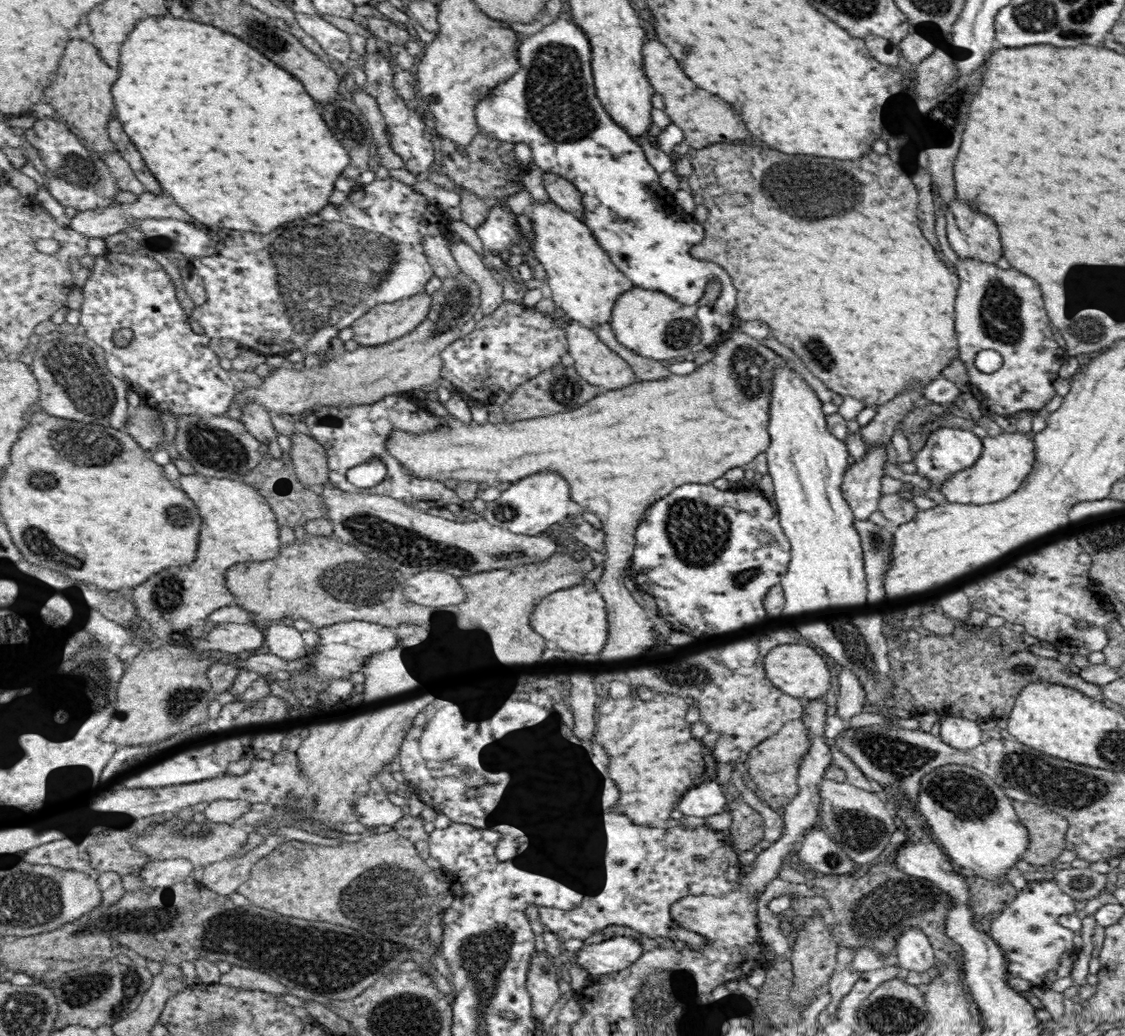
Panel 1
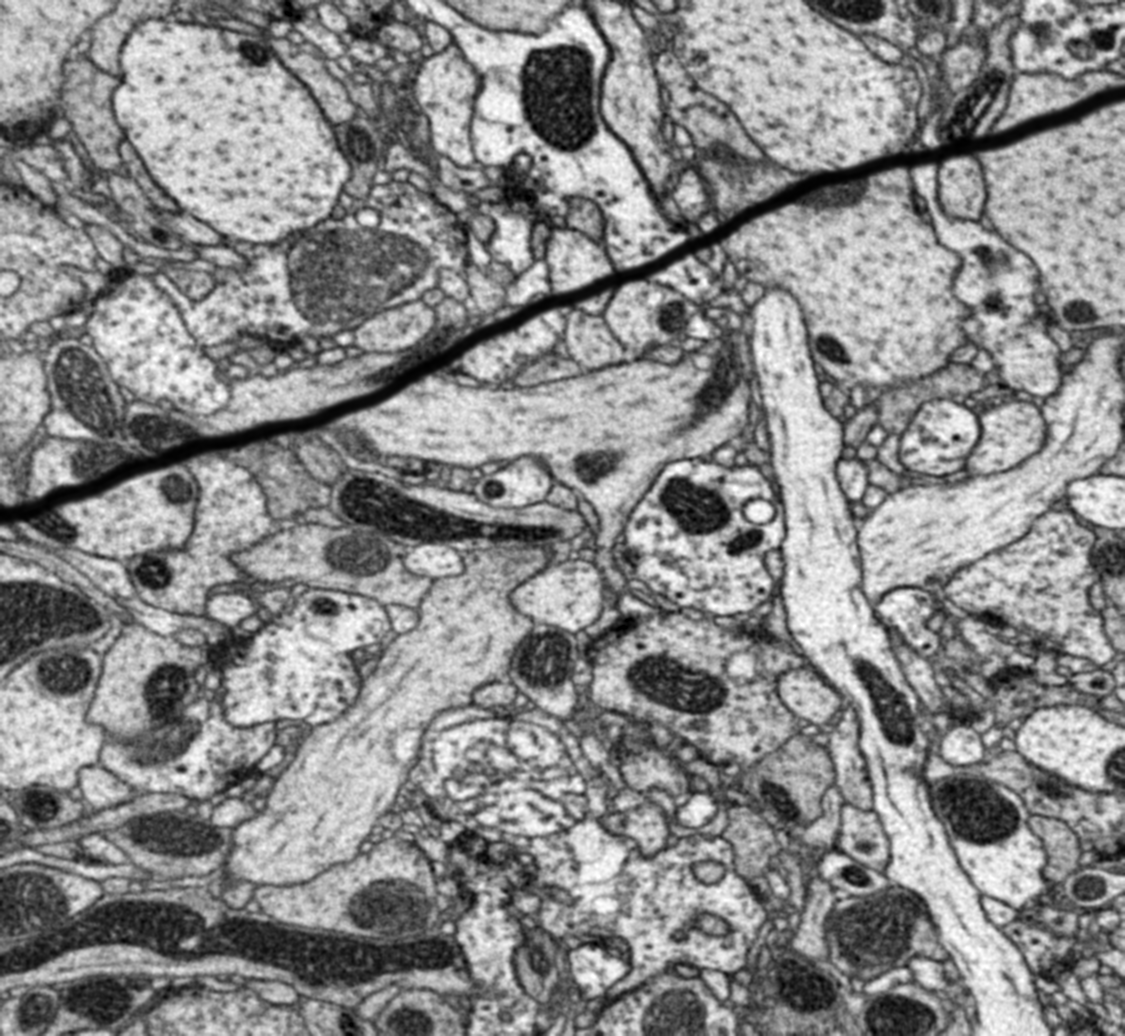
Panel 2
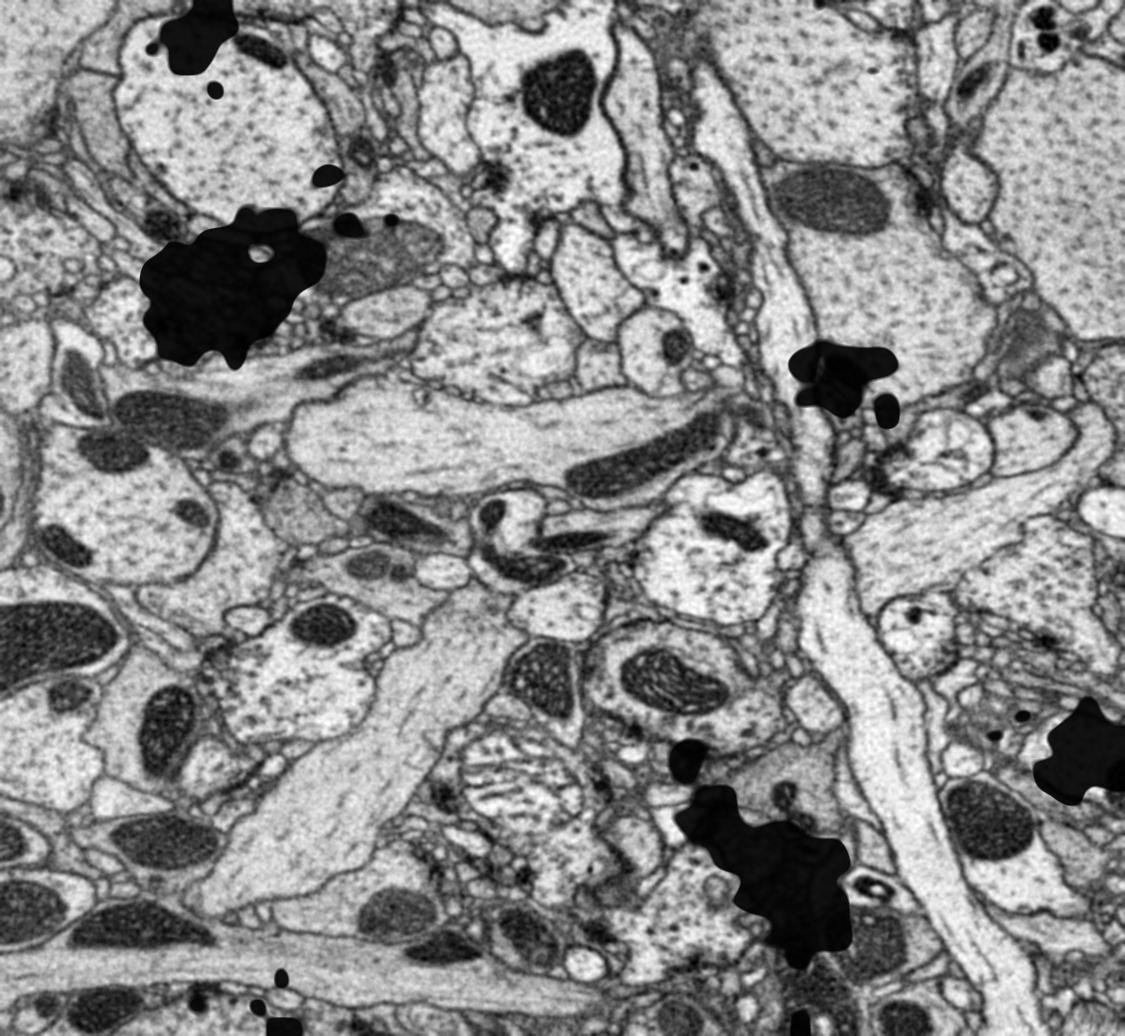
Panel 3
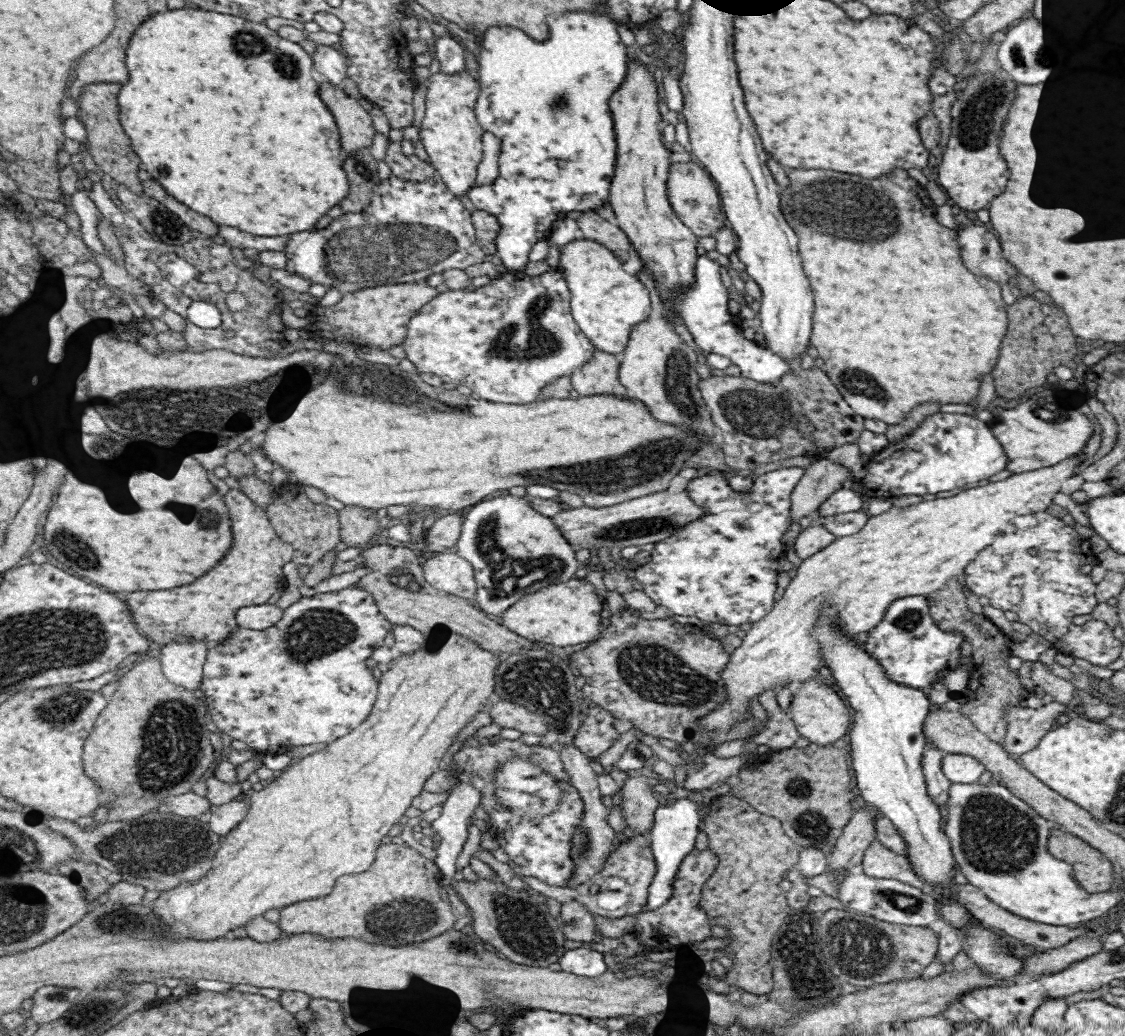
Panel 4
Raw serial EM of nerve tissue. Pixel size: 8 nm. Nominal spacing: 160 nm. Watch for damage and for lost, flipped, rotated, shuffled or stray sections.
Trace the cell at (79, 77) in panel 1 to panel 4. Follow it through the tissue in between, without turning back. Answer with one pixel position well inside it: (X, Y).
(112, 149)

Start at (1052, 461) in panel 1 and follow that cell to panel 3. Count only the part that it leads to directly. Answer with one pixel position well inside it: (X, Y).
(922, 546)

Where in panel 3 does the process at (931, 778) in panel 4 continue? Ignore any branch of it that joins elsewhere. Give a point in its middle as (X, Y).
(938, 733)

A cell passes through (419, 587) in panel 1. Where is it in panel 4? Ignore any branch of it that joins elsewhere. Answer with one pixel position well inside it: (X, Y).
(451, 573)

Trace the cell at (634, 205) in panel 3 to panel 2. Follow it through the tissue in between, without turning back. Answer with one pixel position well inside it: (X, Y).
(629, 96)

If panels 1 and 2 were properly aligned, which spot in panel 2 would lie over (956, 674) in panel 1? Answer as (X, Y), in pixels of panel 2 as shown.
(960, 689)

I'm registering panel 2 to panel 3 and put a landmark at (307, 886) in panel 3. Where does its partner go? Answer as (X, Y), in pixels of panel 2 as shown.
(305, 882)

